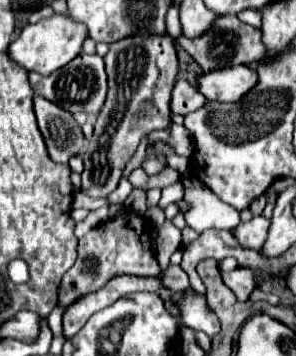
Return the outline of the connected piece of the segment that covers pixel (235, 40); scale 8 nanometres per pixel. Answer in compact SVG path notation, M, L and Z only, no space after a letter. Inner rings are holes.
M221 16L221 20L215 20L209 30L205 30L197 38L177 38L179 46L201 66L201 70L207 74L211 70L221 70L237 64L253 64L259 62L265 54L265 46L261 42L261 30L249 28L249 24L243 24L237 16Z

